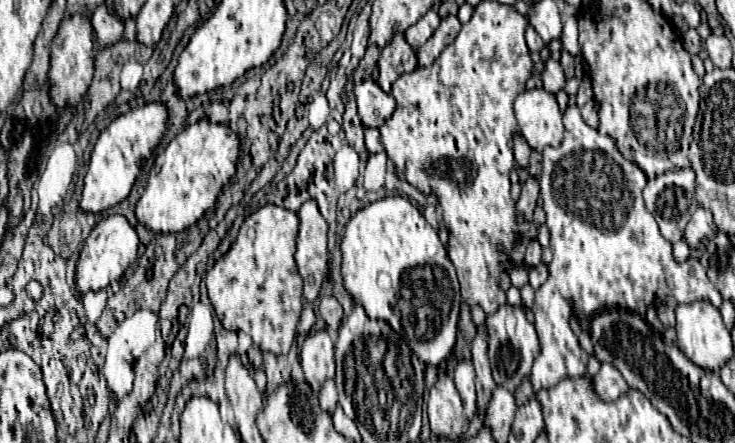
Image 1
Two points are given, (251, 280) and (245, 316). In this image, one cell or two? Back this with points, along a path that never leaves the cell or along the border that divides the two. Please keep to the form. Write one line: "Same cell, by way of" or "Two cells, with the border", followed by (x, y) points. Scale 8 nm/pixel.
Same cell, by way of (248, 298)

